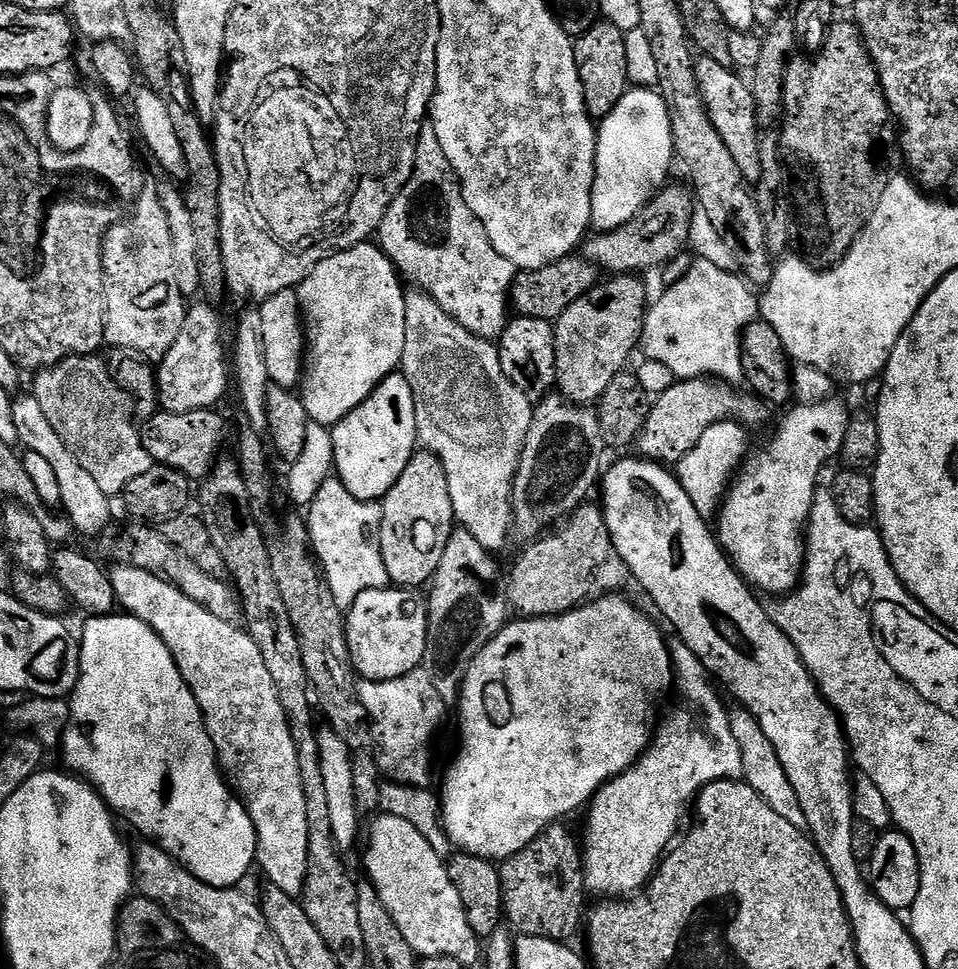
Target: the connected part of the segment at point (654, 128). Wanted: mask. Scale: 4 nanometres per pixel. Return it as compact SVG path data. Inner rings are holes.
M633 87L610 110L610 114L599 121L596 137L596 177L592 183L592 223L596 232L613 232L630 222L652 201L653 196L665 187L668 171L674 168L670 114L659 91Z

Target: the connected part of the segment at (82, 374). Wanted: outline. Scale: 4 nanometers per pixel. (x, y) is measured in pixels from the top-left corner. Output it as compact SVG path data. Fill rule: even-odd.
M96 354L68 356L62 363L37 371L36 385L30 392L38 398L38 406L42 406L42 414L46 414L58 438L66 442L66 450L78 458L78 466L87 470L111 498L121 495L134 478L149 472L154 462L142 446L138 420L132 417L132 397L116 385L115 375L100 358Z

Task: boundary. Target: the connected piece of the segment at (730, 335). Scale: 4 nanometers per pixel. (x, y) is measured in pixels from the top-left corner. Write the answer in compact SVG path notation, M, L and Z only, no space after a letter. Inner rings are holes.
M693 259L688 273L680 276L660 297L651 301L644 313L644 327L640 332L639 351L654 362L662 362L671 370L676 380L711 378L726 384L739 385L744 380L740 338L746 326L758 319L758 296L743 275L735 271L719 269L713 263Z

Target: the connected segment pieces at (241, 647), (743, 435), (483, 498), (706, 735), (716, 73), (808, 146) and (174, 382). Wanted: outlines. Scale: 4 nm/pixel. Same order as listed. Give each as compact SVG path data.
M121 564L113 567L110 572L112 582L112 594L117 605L120 604L125 613L130 616L138 617L142 622L146 622L146 626L150 626L150 630L154 630L154 634L158 634L162 638L162 642L166 642L166 646L170 650L170 654L174 658L174 662L178 666L178 670L182 674L182 678L186 682L186 686L190 686L190 690L194 694L194 698L198 702L198 706L202 710L202 718L206 730L210 734L210 742L216 751L216 763L220 765L221 772L224 773L224 779L228 781L233 792L239 799L243 800L244 808L250 814L250 822L256 831L256 859L255 863L258 868L268 875L266 878L268 884L278 886L278 890L300 894L304 891L304 879L306 878L306 870L308 869L308 823L306 822L306 794L302 794L302 774L298 770L298 752L294 746L294 738L290 734L290 726L286 718L286 710L282 710L282 702L278 698L278 690L274 690L274 681L270 678L270 670L266 670L266 661L262 658L258 646L244 631L236 624L222 622L222 618L218 618L215 614L210 614L210 610L206 610L198 602L194 602L194 598L186 598L186 594L182 594L180 588L175 588L168 580L163 580L161 576L150 574L146 570L138 570L132 568L129 564Z
M734 420L712 424L710 430L698 438L698 446L694 446L694 450L687 452L675 465L674 475L680 481L682 490L690 494L690 502L694 502L700 516L711 517L711 512L713 515L719 509L738 469L749 455L747 435L749 433L744 425Z
M405 291L404 301L406 302L406 346L402 350L400 368L406 382L410 382L410 390L414 394L414 418L416 419L416 434L419 443L427 451L435 454L440 460L442 470L446 470L446 482L450 485L450 502L454 502L456 524L466 529L470 534L474 534L474 538L478 538L478 542L482 542L482 546L486 546L489 552L499 553L499 548L508 540L508 532L510 536L514 528L512 522L512 483L516 477L516 467L520 464L520 455L524 449L526 434L530 430L533 401L528 400L526 394L522 394L522 390L518 390L518 386L514 386L514 382L510 382L510 378L506 378L506 370L502 370L499 347L491 339L476 336L470 330L466 330L466 326L462 326L453 316L446 314L446 310L442 310L442 306L438 306L438 302L434 302L434 298L430 298L425 292Z
M684 644L675 645L676 652L672 656L674 680L689 705L700 704L700 712L704 715L704 728L695 724L691 715L676 718L669 715L660 729L655 729L650 743L635 764L622 773L600 785L600 788L587 805L588 825L584 828L584 844L582 840L582 859L584 862L584 886L596 898L627 898L639 893L652 878L662 857L669 851L670 845L677 839L676 831L684 820L684 811L706 784L715 780L734 780L743 777L742 758L738 750L730 743L730 720L727 715L720 716L720 700L716 696L708 696L708 688L704 684L696 684L697 665L694 657Z
M701 55L695 61L698 90L702 94L702 102L710 114L710 122L714 122L714 130L722 134L722 142L730 150L738 170L742 170L745 181L752 182L760 175L760 150L762 147L762 131L756 124L754 98L743 75L737 74L732 68L722 66L713 58Z
M851 19L844 20L841 24L836 24L827 29L824 37L823 47L815 53L813 60L807 60L800 54L793 55L789 60L785 70L784 78L784 103L783 119L779 125L780 144L782 149L782 164L786 169L786 192L788 188L788 204L790 209L790 240L793 245L801 248L803 259L813 266L821 269L831 268L837 264L846 253L852 248L853 242L858 238L858 234L867 224L872 216L872 211L882 202L882 194L886 194L886 186L890 186L893 176L897 175L899 165L902 160L902 152L898 147L898 125L893 117L892 111L888 109L888 103L884 97L884 92L880 88L880 79L876 73L876 67L872 61L872 56L866 50L864 39L860 37L860 30Z
M208 302L196 304L187 309L182 330L174 342L172 349L159 361L156 373L156 391L158 404L163 411L186 414L203 408L215 409L216 403L230 392L230 356L224 353L224 328L220 325L220 316L213 305Z

